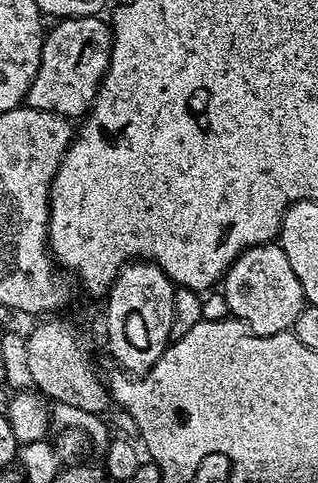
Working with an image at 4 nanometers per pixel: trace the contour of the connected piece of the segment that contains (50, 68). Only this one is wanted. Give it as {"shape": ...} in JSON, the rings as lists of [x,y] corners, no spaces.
{"shape":[[[102,16],[64,18],[45,31],[40,52],[42,63],[28,88],[25,105],[71,120],[81,119],[89,111],[112,56],[112,26],[104,19]]]}

